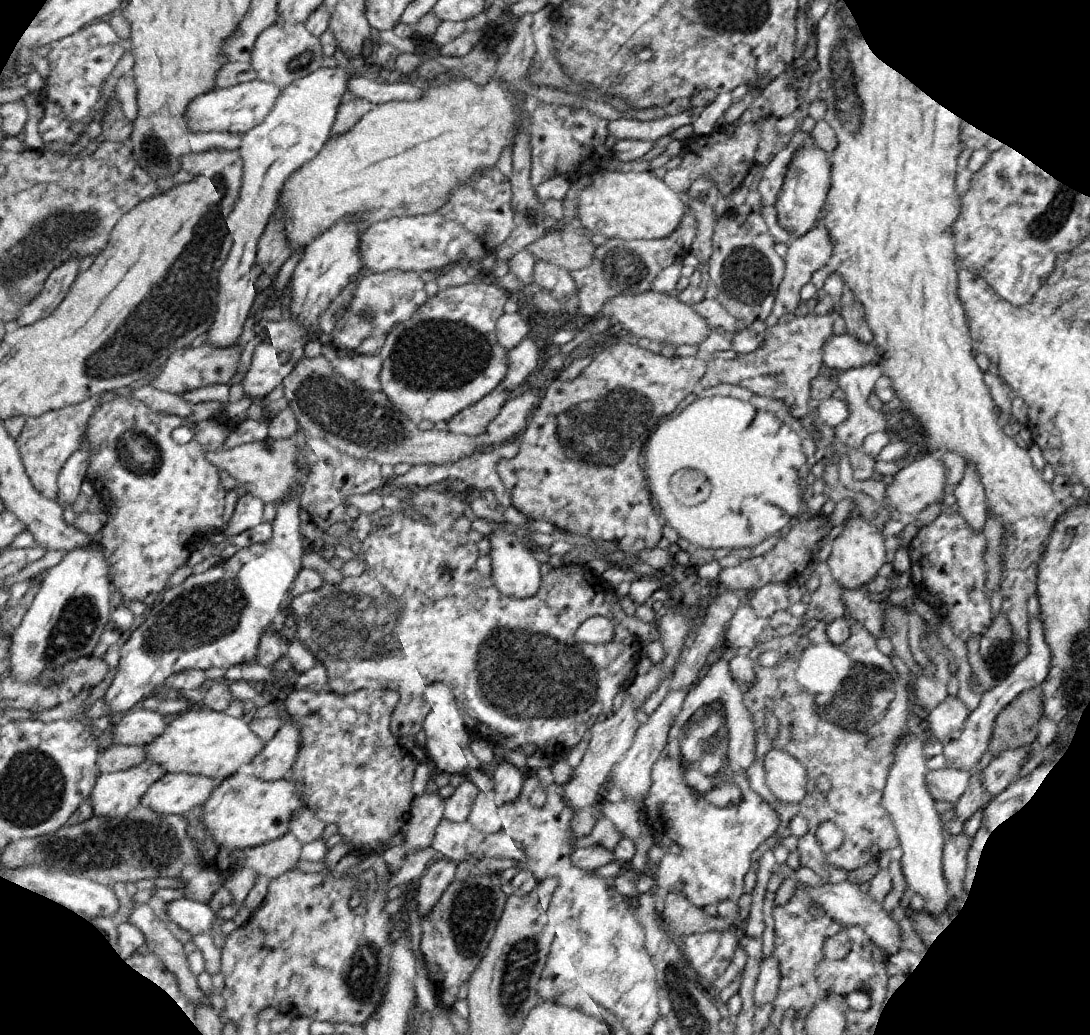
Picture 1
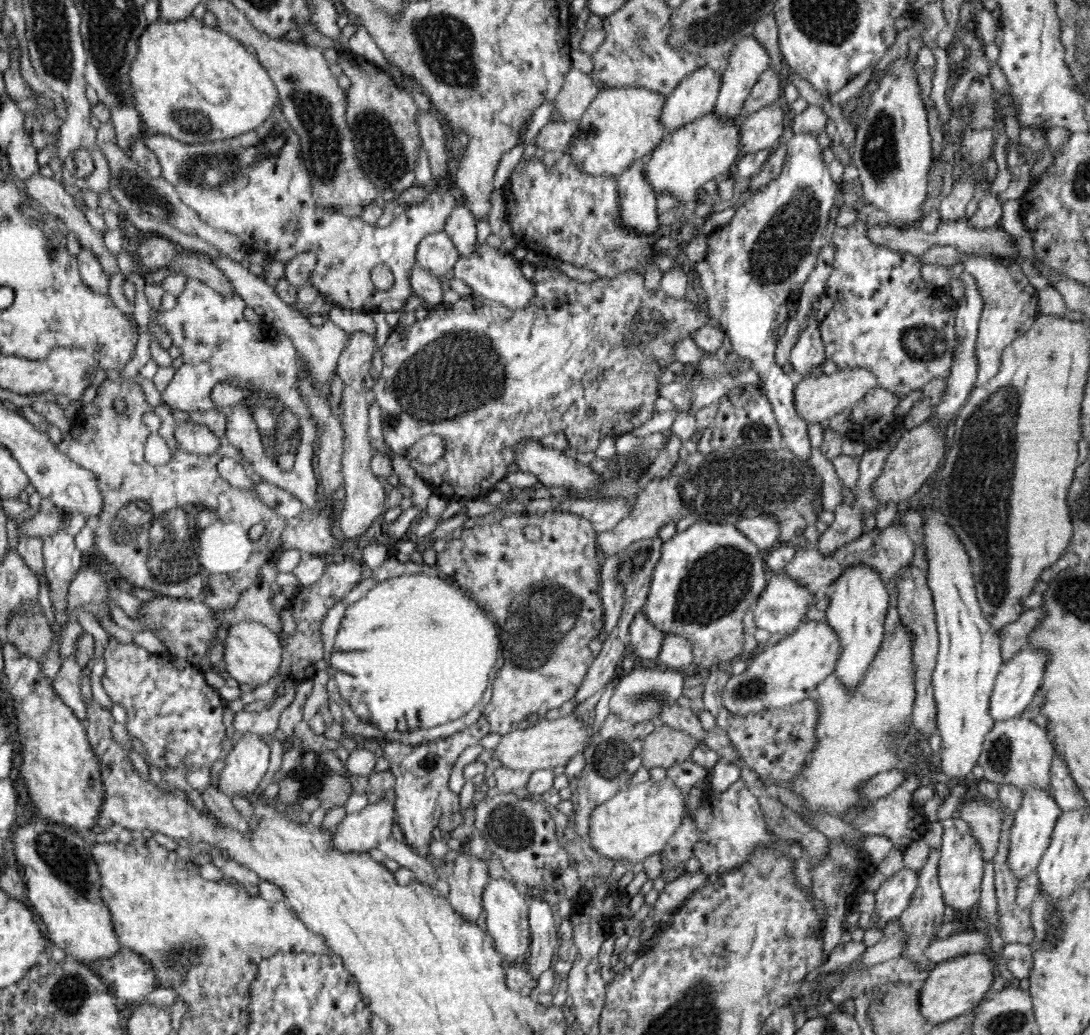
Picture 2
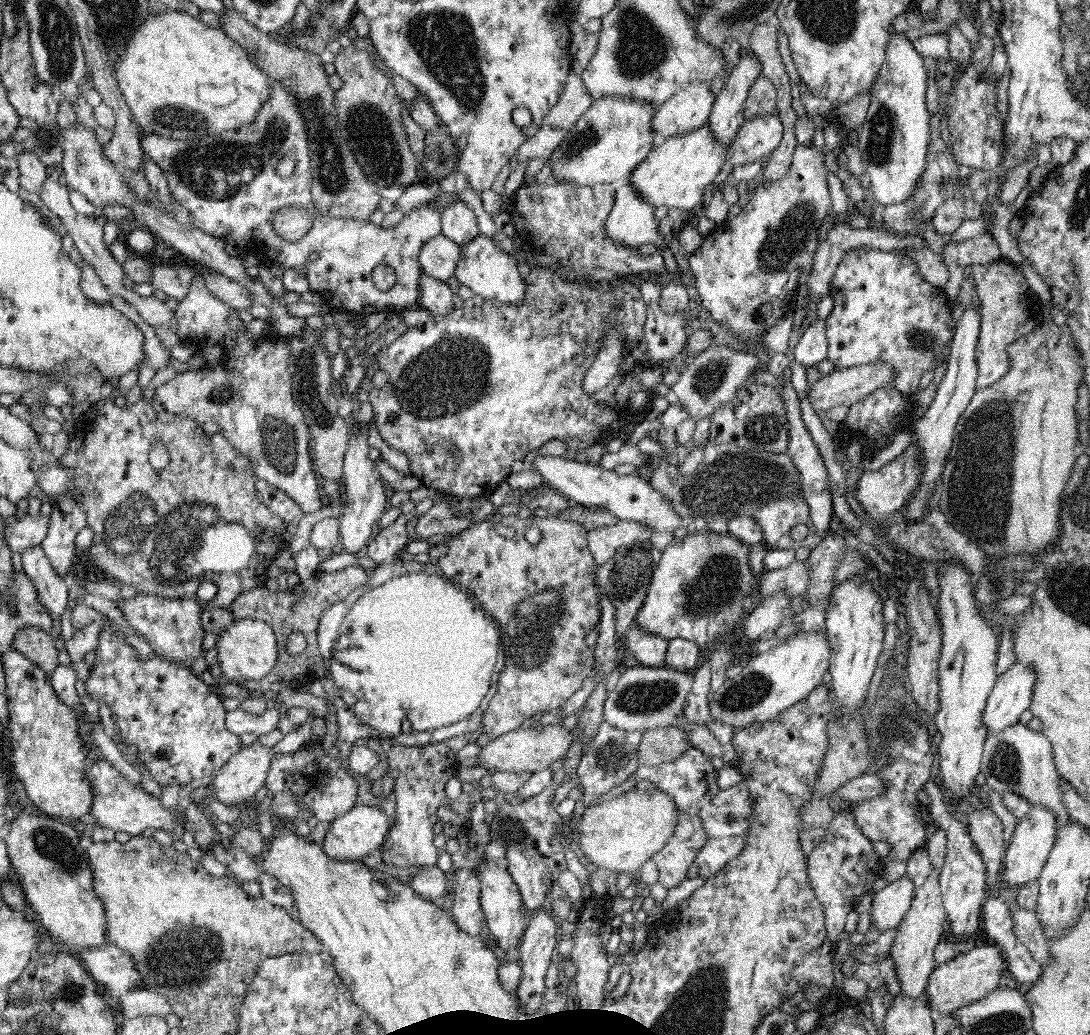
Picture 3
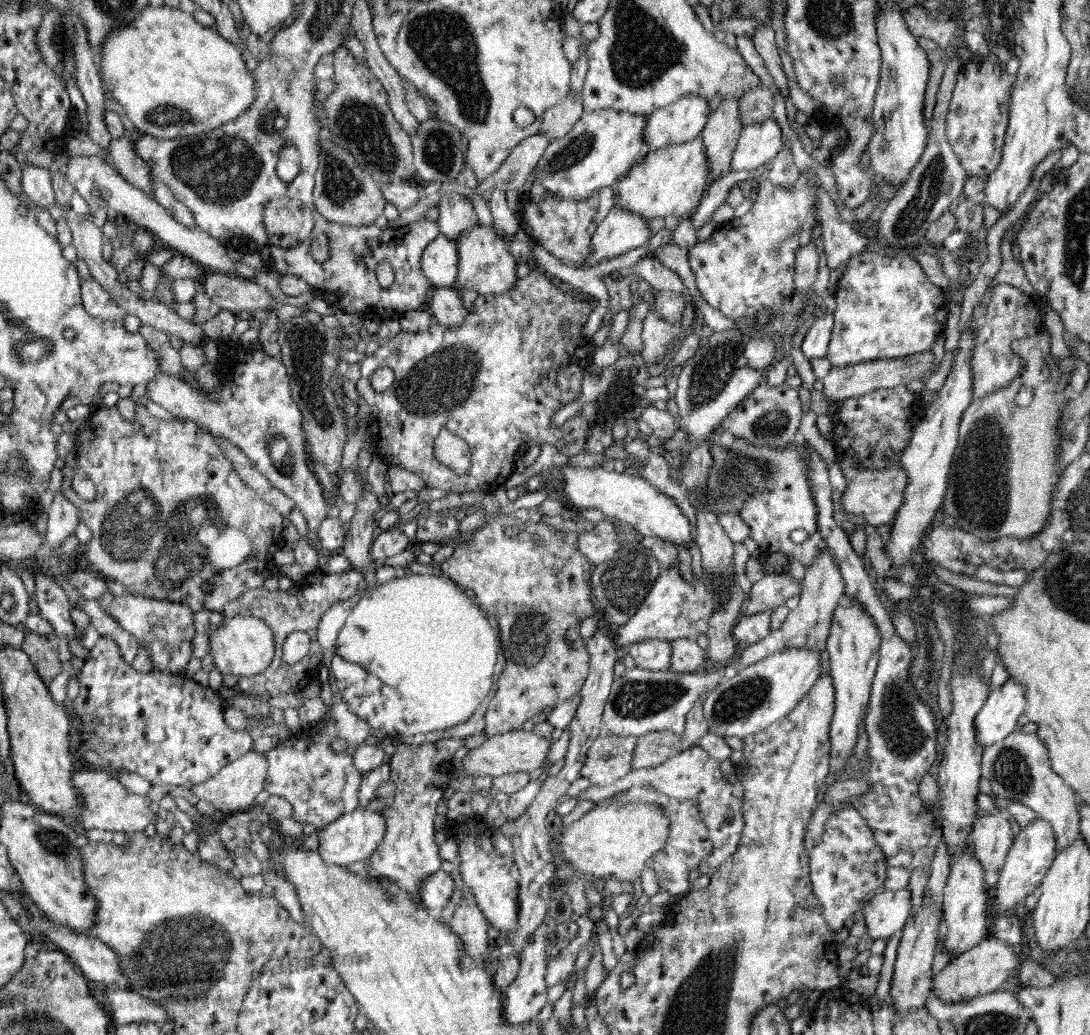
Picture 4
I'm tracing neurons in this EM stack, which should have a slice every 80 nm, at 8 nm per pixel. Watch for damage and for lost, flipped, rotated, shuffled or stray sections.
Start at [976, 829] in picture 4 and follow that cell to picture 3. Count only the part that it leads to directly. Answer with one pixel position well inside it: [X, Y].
[987, 831]

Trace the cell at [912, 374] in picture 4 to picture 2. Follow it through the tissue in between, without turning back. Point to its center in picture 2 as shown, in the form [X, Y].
[816, 399]

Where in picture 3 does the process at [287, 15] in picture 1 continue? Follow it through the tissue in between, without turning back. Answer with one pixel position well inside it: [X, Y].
[1035, 834]

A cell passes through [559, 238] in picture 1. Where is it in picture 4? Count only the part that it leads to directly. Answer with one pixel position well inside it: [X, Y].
[654, 748]

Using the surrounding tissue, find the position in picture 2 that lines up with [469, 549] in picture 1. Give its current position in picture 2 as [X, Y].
[579, 442]

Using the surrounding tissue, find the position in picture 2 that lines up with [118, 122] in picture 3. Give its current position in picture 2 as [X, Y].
[118, 122]

